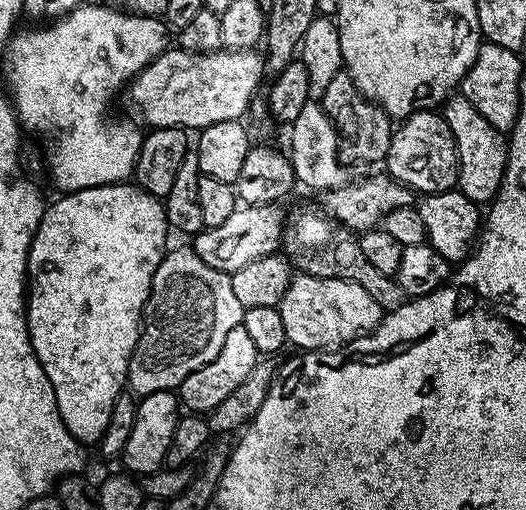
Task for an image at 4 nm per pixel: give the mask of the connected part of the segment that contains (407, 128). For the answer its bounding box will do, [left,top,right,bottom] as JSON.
[385,110,459,196]

